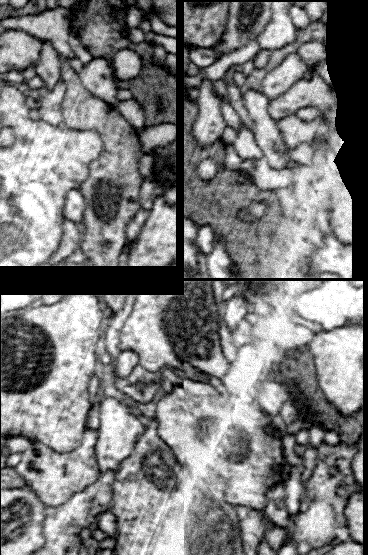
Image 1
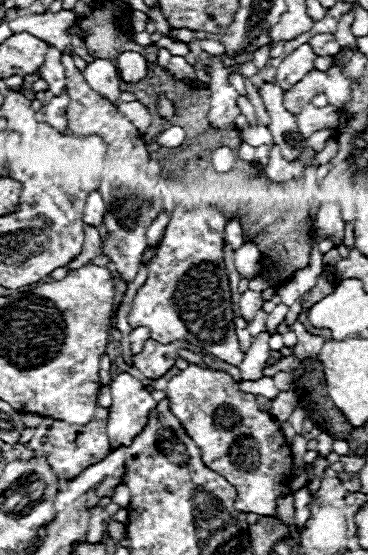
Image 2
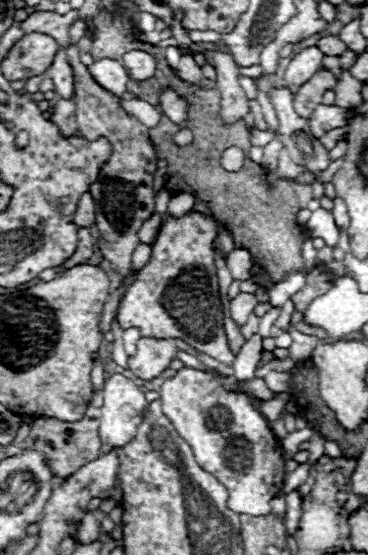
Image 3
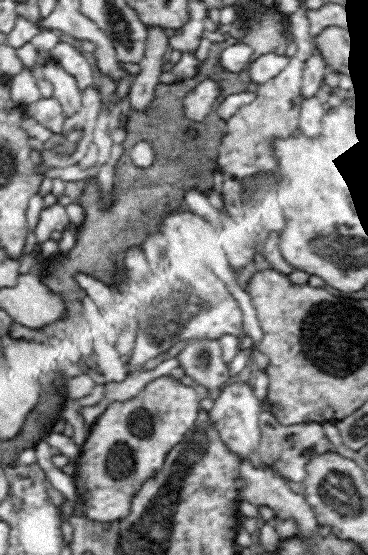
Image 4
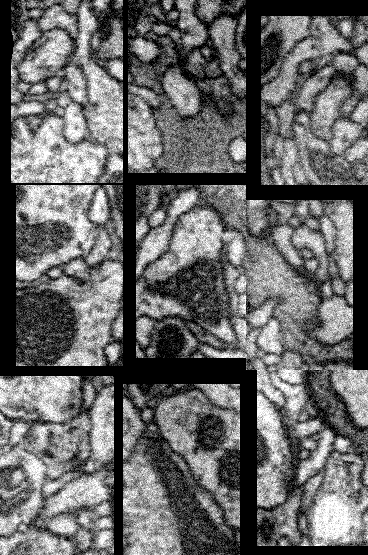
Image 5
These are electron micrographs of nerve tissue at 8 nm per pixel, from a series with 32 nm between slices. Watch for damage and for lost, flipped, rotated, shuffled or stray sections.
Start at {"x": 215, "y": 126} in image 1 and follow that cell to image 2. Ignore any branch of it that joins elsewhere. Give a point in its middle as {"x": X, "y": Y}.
{"x": 224, "y": 110}

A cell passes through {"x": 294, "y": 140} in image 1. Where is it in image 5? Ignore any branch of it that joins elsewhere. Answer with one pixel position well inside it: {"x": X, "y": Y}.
{"x": 345, "y": 133}

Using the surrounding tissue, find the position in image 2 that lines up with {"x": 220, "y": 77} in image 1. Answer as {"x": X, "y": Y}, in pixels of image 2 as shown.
{"x": 233, "y": 66}

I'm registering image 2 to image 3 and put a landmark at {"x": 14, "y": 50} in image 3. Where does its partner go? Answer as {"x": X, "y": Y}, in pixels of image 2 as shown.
{"x": 6, "y": 50}

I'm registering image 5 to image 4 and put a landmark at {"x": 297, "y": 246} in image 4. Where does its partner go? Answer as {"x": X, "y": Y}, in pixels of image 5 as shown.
{"x": 76, "y": 236}

